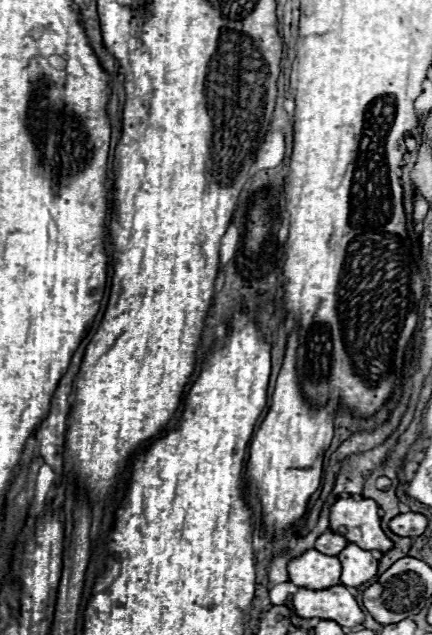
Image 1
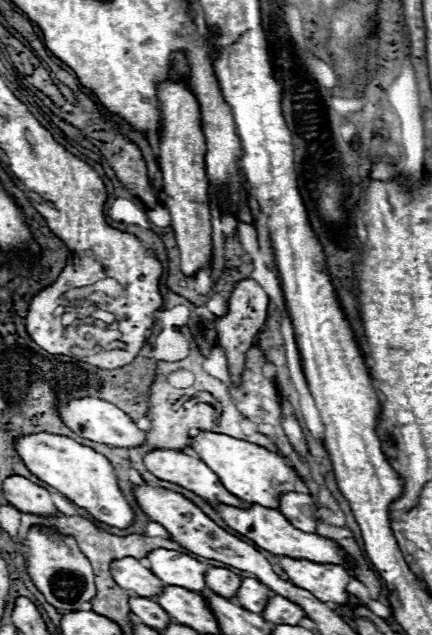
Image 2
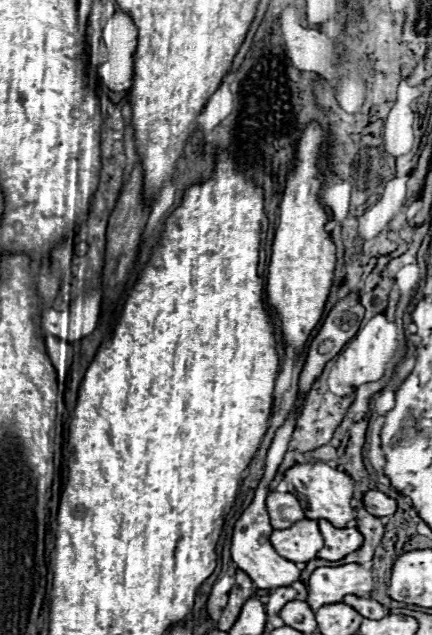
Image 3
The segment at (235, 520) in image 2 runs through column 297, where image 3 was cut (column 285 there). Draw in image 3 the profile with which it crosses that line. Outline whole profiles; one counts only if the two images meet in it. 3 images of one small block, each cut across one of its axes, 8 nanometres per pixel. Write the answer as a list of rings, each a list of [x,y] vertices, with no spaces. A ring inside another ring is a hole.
[[[300,520],[284,530],[274,530],[270,542],[280,556],[292,562],[308,562],[316,558],[318,550],[324,546],[316,520]]]

